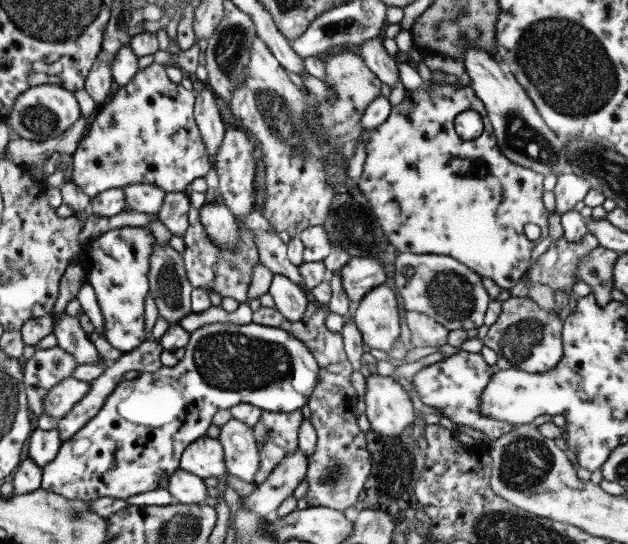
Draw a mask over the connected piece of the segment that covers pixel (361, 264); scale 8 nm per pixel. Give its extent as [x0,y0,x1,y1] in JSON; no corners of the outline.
[339,255,386,310]

